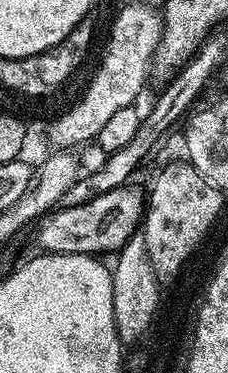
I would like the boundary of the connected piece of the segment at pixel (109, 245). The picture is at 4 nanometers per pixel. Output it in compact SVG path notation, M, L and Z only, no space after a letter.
M134 185L117 187L108 193L95 195L88 203L59 206L37 224L38 243L48 255L92 255L100 251L117 253L131 234L139 230L144 219L144 195Z

